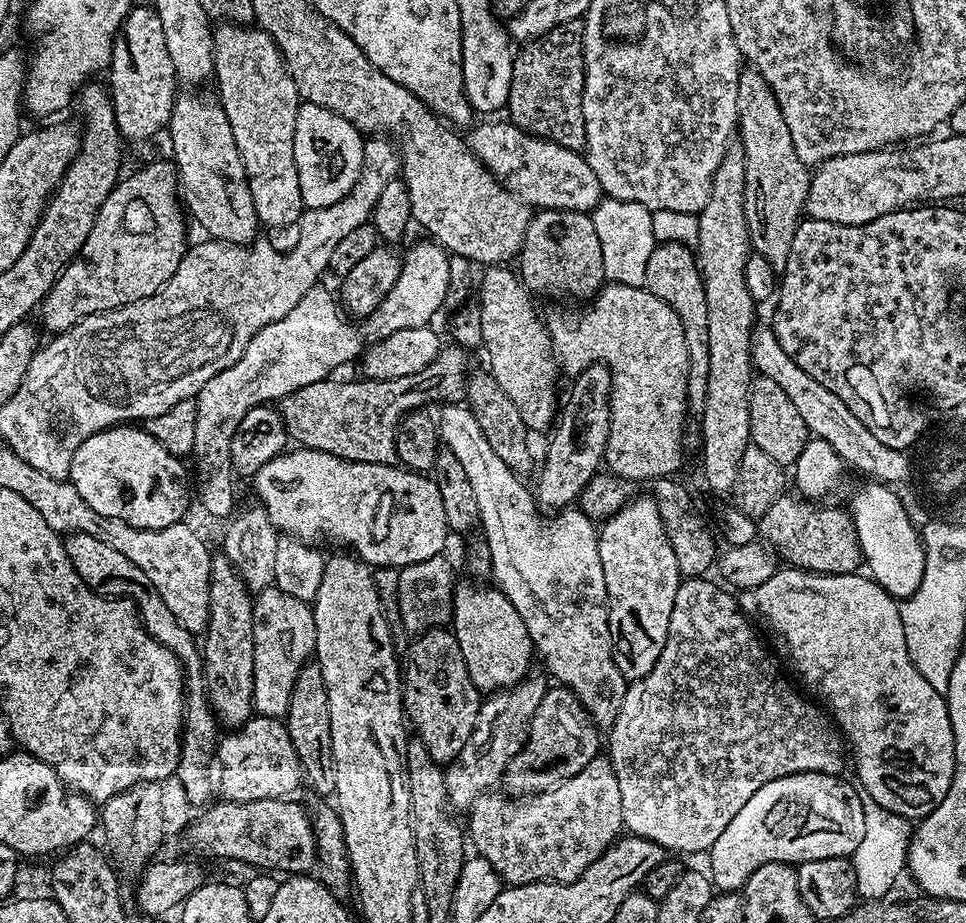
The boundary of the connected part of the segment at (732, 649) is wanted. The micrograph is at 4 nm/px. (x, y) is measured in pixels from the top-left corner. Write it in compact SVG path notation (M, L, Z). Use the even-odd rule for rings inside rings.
M688 578L680 583L678 594L674 594L674 610L670 614L670 630L666 638L666 646L662 650L662 654L658 654L658 662L654 662L654 670L650 670L650 674L645 675L646 682L634 680L631 681L631 684L638 688L638 692L644 692L644 688L646 688L646 692L660 692L660 688L662 688L662 692L672 692L672 700L678 698L682 704L704 704L706 702L704 724L692 724L688 728L688 732L684 732L682 736L666 736L666 732L642 732L640 708L634 710L634 708L622 706L618 718L612 723L612 727L607 733L606 752L615 768L618 788L622 790L624 826L631 835L641 836L643 840L652 840L665 850L673 848L676 852L701 852L704 854L711 850L714 842L718 842L718 834L722 834L722 830L726 830L726 826L730 826L730 818L734 818L734 814L738 814L738 810L742 810L742 806L746 806L746 802L750 802L750 798L754 798L754 794L758 790L762 790L762 786L766 786L770 782L770 778L778 780L783 776L794 776L799 772L825 772L831 776L843 773L846 744L841 733L837 731L833 721L827 715L824 717L814 705L807 704L796 693L797 689L789 683L785 673L780 668L779 670L776 669L775 662L768 657L767 650L760 645L760 640L756 637L755 630L748 625L747 618L736 609L735 602L718 585L711 584L708 578ZM778 688L784 688L784 710L776 708L776 712L780 712L780 714L784 712L782 716L774 716L774 706L782 706L782 690L778 692ZM764 696L766 696L766 704L772 708L772 710L768 710L768 718L764 716Z

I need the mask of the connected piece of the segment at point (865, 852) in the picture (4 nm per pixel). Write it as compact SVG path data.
M865 794L861 795L860 801L864 823L862 842L858 842L858 850L854 850L850 857L856 874L856 895L865 901L883 900L895 886L896 879L905 875L914 824L911 819L883 809L878 802L874 802L874 798Z

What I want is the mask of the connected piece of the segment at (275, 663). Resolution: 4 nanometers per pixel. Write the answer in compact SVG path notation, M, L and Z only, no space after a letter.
M274 584L263 588L253 599L252 645L252 703L255 711L262 716L287 717L294 682L316 647L311 607L305 601L286 594Z

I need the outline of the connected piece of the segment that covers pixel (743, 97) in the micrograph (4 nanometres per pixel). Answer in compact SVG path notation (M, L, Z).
M744 70L740 73L738 92L738 144L744 147L744 213L748 227L748 243L755 255L761 256L770 264L776 274L783 273L790 258L790 246L794 242L796 227L805 215L807 196L804 195L805 176L801 163L794 156L794 138L790 138L790 126L782 118L782 110L774 98L771 88L755 70Z

